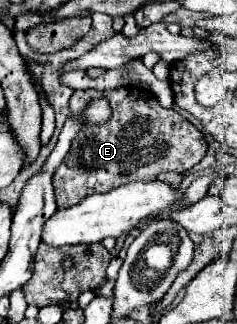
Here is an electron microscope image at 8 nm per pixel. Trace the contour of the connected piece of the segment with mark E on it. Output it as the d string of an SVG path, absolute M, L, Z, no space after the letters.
M131 85L113 91L77 89L69 99L69 117L83 113L85 105L97 97L109 97L113 117L105 125L81 129L81 133L73 139L65 161L57 167L57 173L53 173L55 203L61 209L79 203L87 195L105 193L131 181L155 181L163 171L185 173L205 155L207 145L201 131L175 109L163 109L157 101L153 101L153 93L141 87Z

